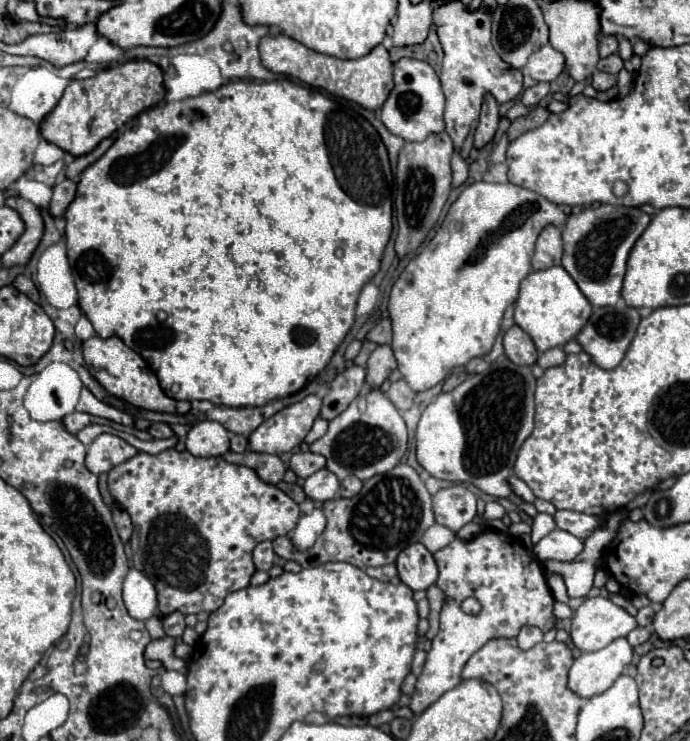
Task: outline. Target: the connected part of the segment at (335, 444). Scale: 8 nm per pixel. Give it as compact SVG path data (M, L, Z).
M372 388L370 392L358 396L342 414L330 420L328 432L310 444L310 450L314 454L322 454L326 458L326 468L342 482L348 474L354 474L360 480L368 480L376 474L392 470L402 460L406 446L408 432L400 412L380 388Z

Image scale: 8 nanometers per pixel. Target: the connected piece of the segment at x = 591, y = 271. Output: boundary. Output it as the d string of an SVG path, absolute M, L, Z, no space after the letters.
M600 204L596 208L584 208L580 214L570 214L562 228L564 256L562 266L574 278L582 294L594 306L614 306L622 292L626 274L626 262L634 242L650 224L650 216L640 208L624 208L612 204Z

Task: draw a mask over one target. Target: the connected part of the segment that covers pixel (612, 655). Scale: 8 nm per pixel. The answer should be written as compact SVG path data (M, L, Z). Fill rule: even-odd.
M616 638L598 652L580 654L568 674L568 690L580 698L592 698L604 694L612 682L632 662L632 646L626 638Z

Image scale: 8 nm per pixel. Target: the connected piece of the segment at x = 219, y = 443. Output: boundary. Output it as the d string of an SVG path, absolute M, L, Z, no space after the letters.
M212 420L198 422L186 436L186 450L198 458L222 456L230 450L228 432L218 422Z

